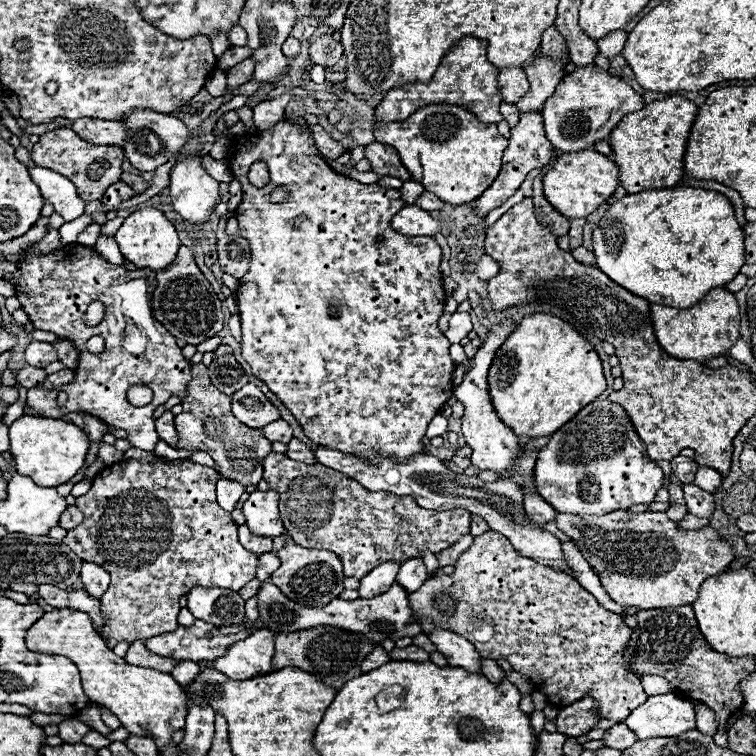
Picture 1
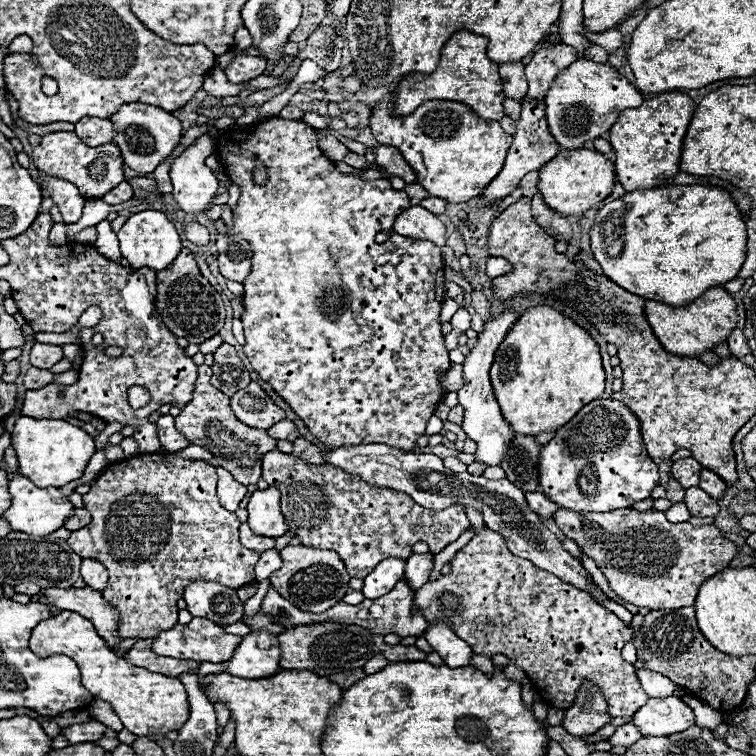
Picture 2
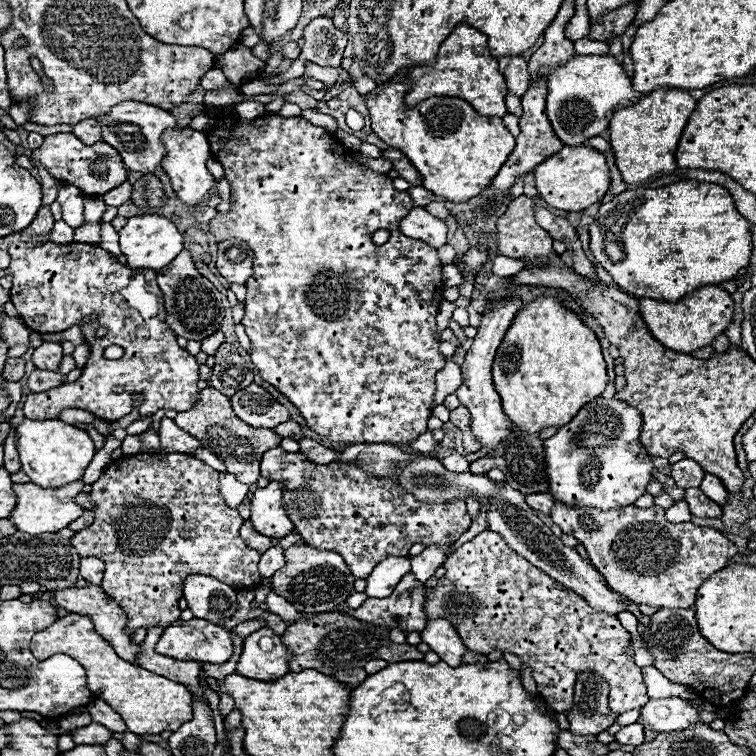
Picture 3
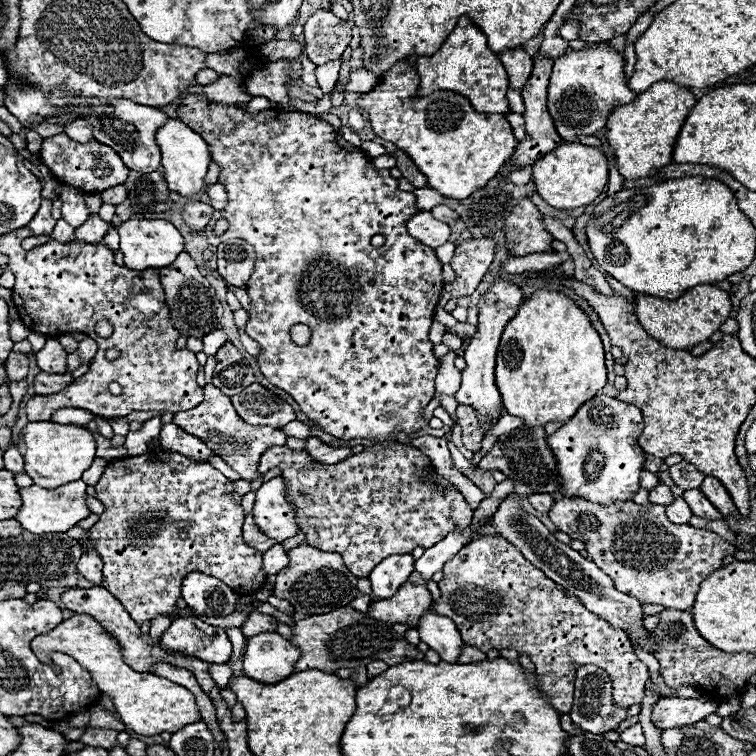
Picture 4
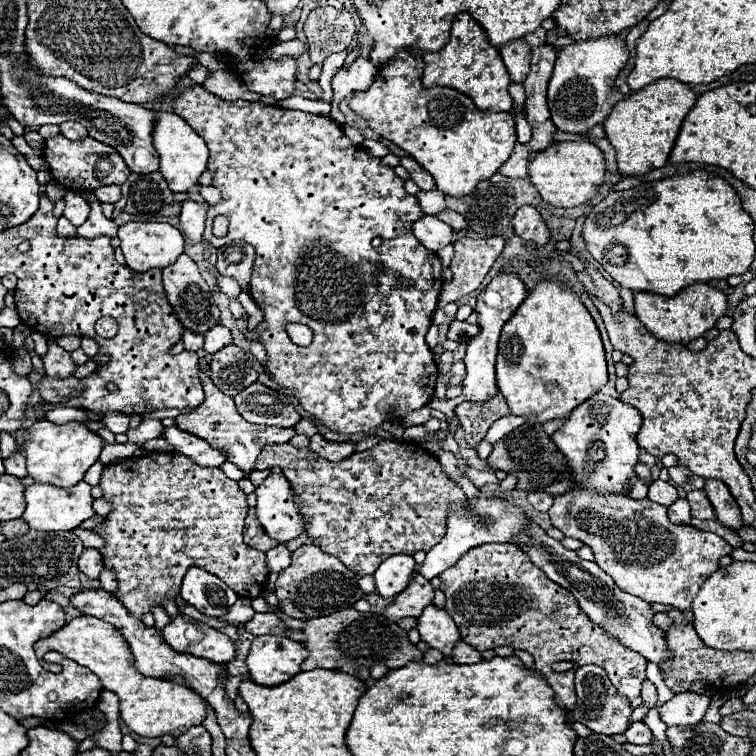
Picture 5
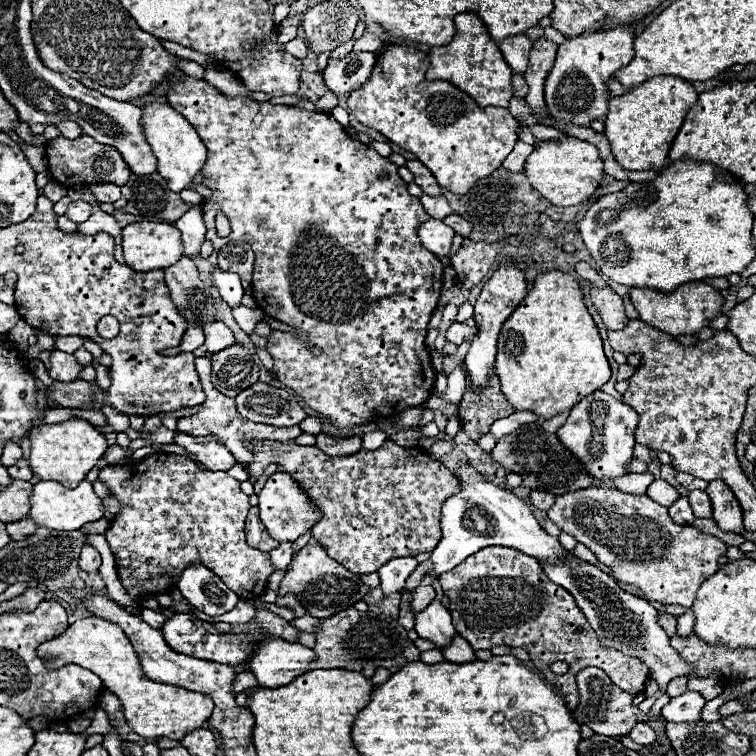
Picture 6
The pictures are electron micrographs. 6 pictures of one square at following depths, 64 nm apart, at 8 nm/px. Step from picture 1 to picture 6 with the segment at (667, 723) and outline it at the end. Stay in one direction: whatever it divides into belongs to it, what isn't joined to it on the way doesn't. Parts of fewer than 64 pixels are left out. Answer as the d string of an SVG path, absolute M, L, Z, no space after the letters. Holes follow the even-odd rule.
M688 690L682 696L672 698L664 708L662 714L668 722L696 722L700 720L700 712L704 708L706 700L700 692Z

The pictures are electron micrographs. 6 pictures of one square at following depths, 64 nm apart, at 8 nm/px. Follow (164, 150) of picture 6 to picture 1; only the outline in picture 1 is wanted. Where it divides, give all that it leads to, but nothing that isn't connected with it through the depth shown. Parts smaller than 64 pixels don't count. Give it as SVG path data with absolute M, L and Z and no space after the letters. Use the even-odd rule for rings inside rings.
M184 154L170 170L174 210L190 224L202 224L220 200L218 182L202 168L198 154Z

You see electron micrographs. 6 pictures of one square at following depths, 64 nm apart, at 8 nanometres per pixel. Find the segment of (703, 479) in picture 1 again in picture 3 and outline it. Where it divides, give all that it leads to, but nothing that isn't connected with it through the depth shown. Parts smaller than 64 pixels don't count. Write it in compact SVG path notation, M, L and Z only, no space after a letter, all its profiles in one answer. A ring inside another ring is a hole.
M706 474L706 476L704 476L704 480L702 480L702 484L700 484L700 490L702 490L710 500L714 500L716 504L726 506L728 492L726 492L726 488L722 486L722 482L720 482L716 476Z

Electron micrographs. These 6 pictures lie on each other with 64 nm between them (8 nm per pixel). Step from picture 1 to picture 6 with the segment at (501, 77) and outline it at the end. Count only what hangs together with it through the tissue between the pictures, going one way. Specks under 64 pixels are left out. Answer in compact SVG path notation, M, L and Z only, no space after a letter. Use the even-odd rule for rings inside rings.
M526 34L508 36L500 42L500 50L512 68L512 72L524 72L528 66L528 52L532 48L532 40Z

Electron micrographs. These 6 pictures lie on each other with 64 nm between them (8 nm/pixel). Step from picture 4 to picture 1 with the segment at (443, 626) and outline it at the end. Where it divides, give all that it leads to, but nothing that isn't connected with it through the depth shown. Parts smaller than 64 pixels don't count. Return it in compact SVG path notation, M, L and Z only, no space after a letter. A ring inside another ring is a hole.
M438 628L428 638L438 648L438 652L446 656L448 666L460 666L466 668L468 672L480 672L480 654L462 636Z

